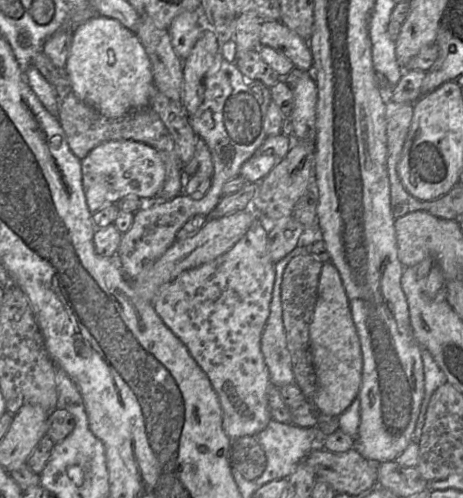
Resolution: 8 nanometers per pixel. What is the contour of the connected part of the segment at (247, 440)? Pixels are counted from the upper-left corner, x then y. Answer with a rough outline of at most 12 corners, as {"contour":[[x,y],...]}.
{"contour":[[256,437],[231,443],[232,467],[255,481],[266,456]]}

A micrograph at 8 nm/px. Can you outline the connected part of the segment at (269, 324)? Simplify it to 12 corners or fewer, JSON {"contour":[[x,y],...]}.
{"contour":[[296,247],[275,263],[270,314],[261,351],[270,380],[279,388],[295,382],[282,319],[282,277]]}

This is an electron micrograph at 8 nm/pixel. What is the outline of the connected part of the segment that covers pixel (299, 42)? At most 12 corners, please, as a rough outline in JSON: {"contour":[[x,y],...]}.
{"contour":[[280,21],[262,22],[260,45],[312,72],[309,42]]}

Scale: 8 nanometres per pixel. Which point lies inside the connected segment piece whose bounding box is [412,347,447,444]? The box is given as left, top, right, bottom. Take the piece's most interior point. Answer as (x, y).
(434, 377)

